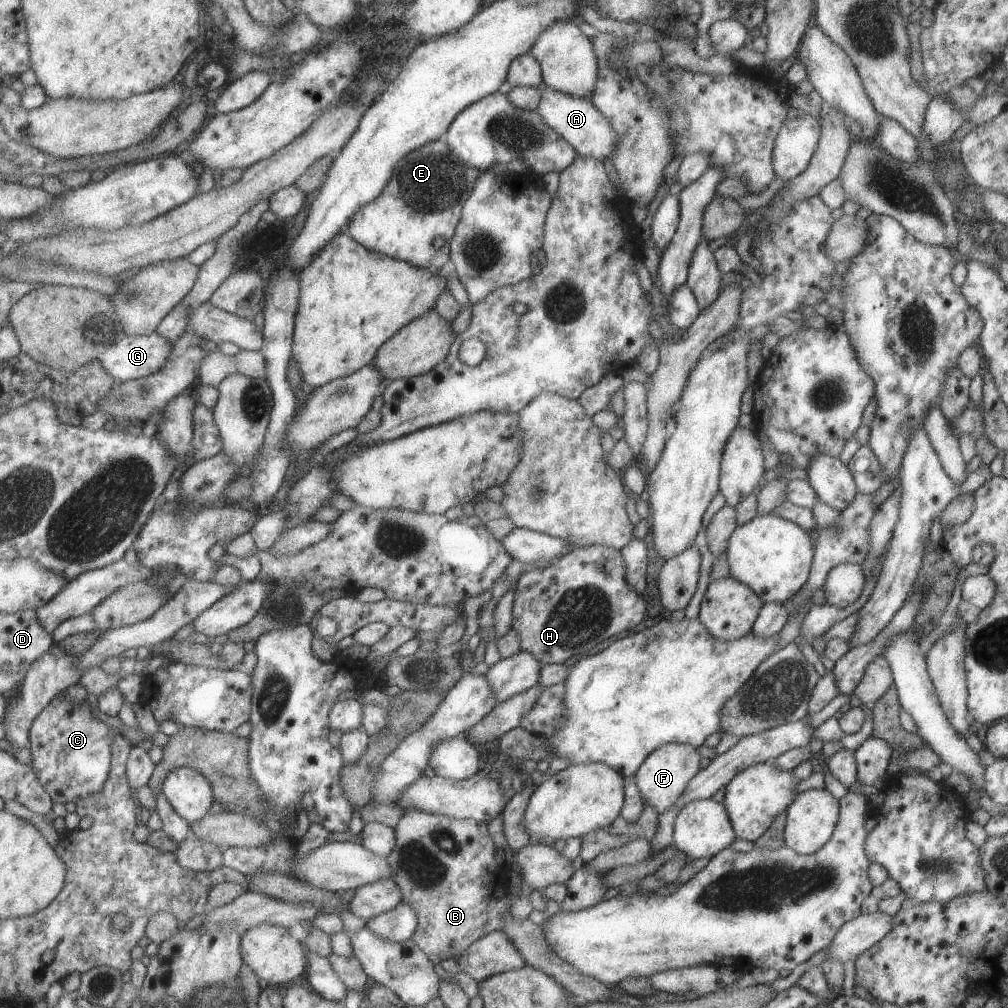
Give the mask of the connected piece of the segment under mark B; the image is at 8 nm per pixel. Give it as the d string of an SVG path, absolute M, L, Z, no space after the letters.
M409 811L401 817L395 829L397 846L388 856L394 867L393 878L402 888L402 902L417 910L419 926L412 939L429 955L431 962L435 964L449 958L457 960L480 938L504 930L511 908L511 882L497 862L497 846L491 839L489 823Z

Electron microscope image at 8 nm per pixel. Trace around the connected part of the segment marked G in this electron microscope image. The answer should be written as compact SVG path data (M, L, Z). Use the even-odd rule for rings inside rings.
M155 331L149 336L127 335L121 342L106 348L98 359L118 381L134 381L160 371L169 362L173 349L173 342Z

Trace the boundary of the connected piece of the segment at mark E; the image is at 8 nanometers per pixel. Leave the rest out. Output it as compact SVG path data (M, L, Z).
M445 138L415 149L399 164L401 164L401 172L393 175L387 188L375 201L371 201L358 210L352 221L349 221L347 232L371 250L439 273L439 270L451 259L452 238L461 222L465 203L471 198L480 174L487 171L474 169L473 166L463 162L462 158L453 152L452 146Z

